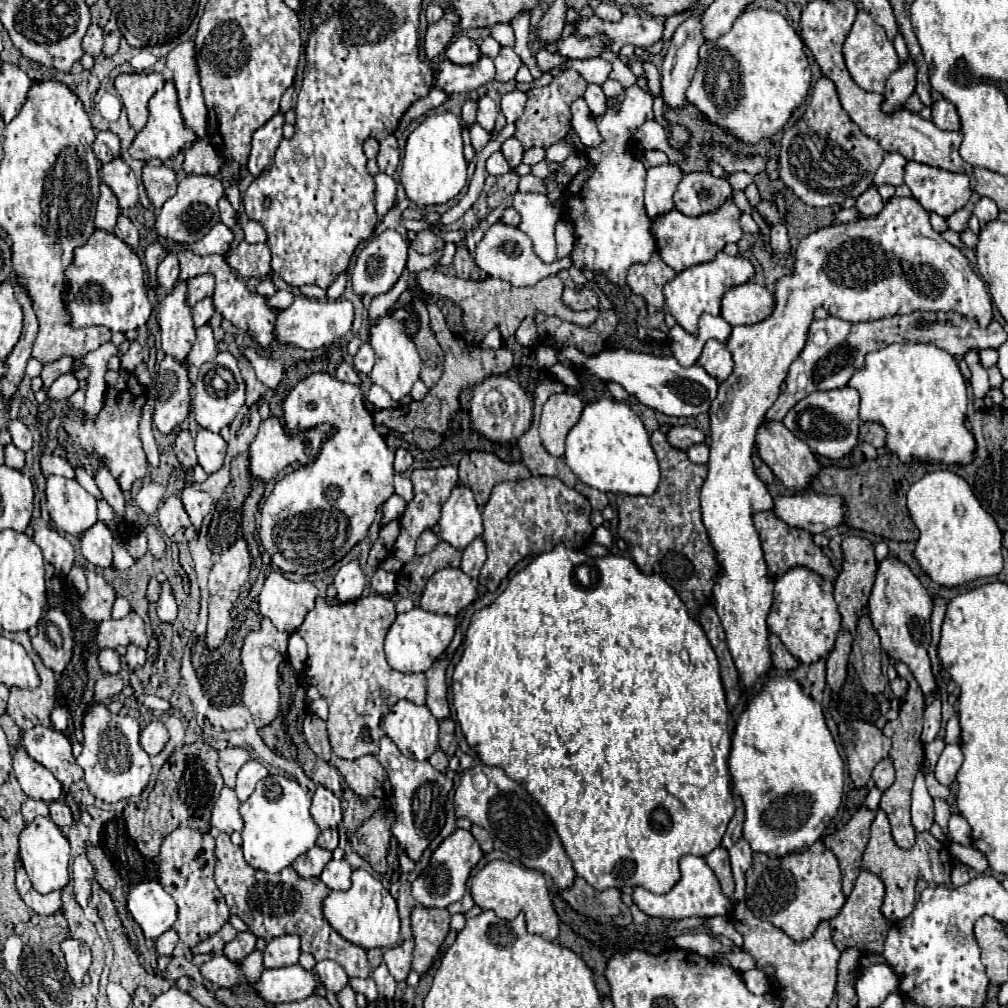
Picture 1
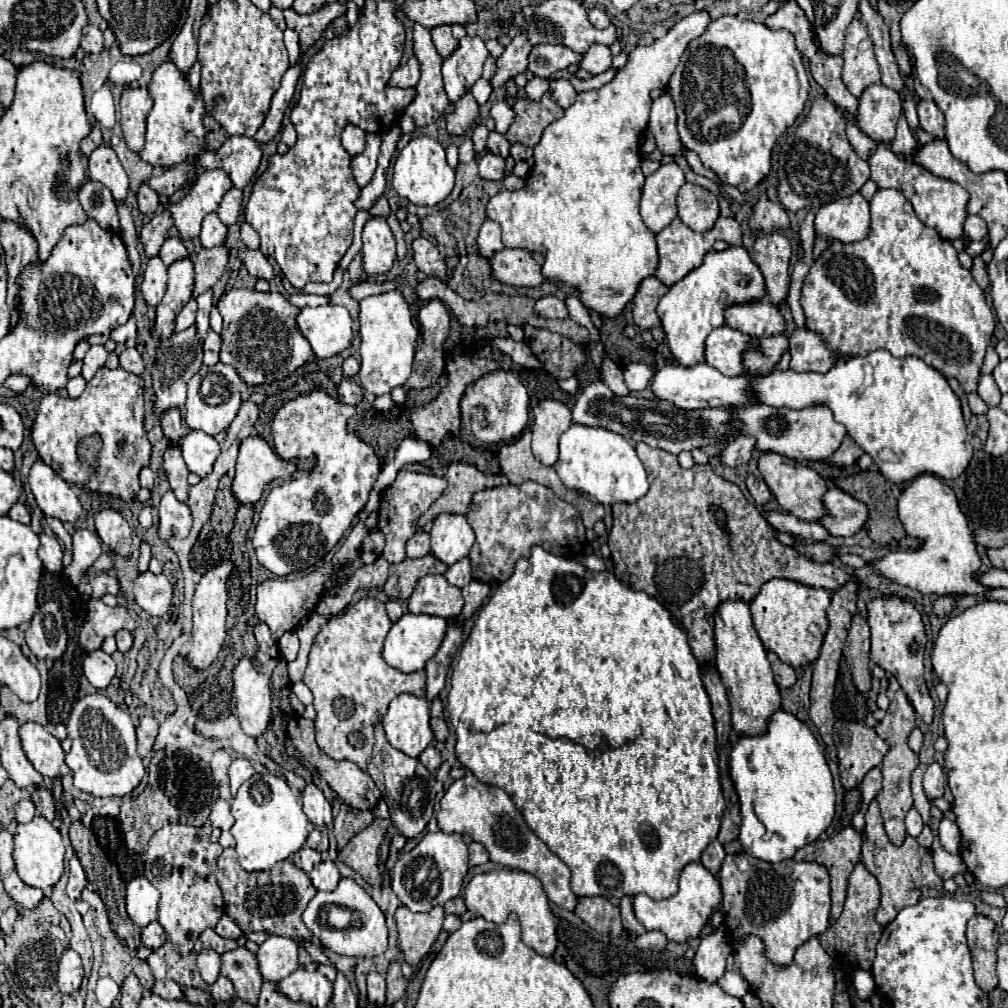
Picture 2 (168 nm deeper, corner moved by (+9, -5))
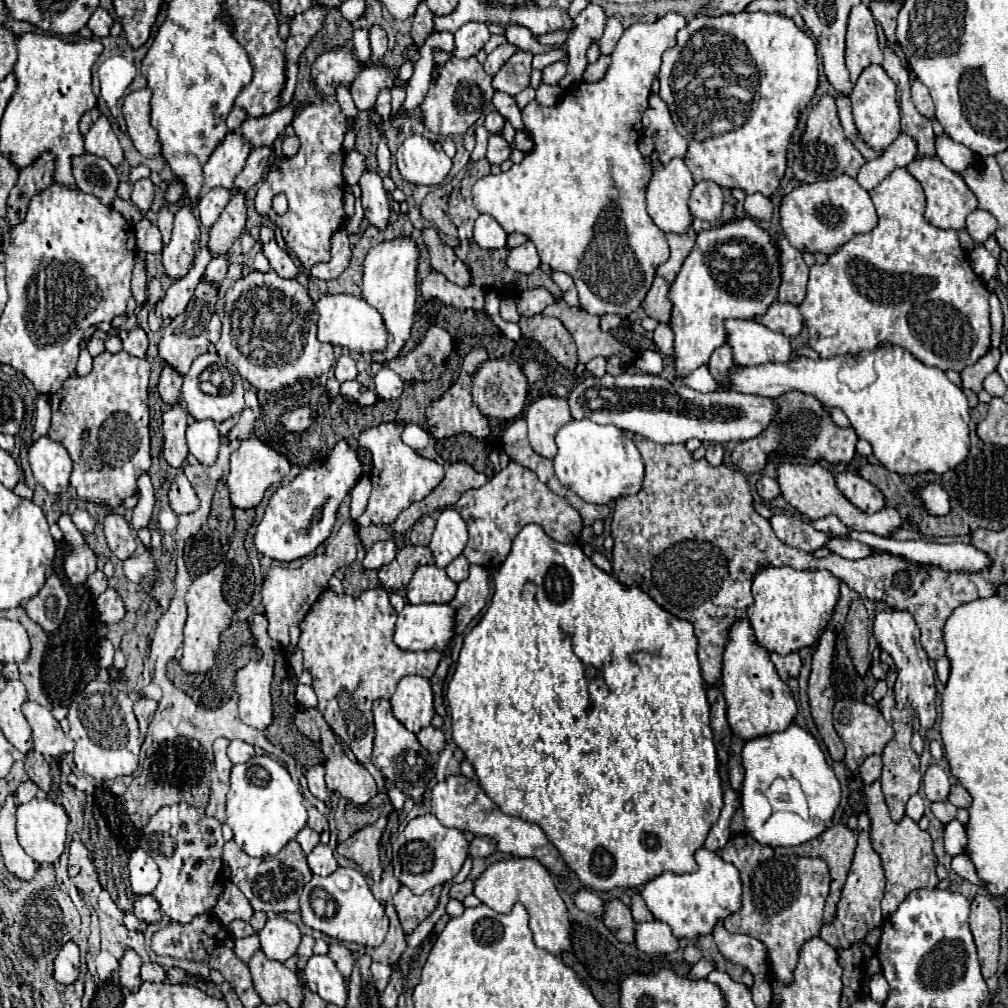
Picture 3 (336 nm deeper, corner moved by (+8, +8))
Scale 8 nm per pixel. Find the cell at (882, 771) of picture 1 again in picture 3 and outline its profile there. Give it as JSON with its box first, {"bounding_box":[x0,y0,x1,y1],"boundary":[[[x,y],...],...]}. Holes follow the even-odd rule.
{"bounding_box":[859,756,883,784],"boundary":[[[869,756],[861,766],[859,766],[859,774],[863,778],[865,784],[875,782],[881,776],[883,764],[881,764],[881,756]]]}

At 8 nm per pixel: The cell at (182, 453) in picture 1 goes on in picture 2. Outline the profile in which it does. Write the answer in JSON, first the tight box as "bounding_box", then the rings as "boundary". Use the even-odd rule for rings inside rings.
{"bounding_box":[160,409,184,447],"boundary":[[[170,409],[162,415],[160,419],[164,435],[170,443],[174,443],[174,447],[180,445],[182,437],[184,437],[184,427],[182,427],[182,417],[180,417],[180,409]]]}

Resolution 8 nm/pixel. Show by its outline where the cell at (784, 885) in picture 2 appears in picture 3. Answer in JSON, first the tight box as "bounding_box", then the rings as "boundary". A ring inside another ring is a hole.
{"bounding_box":[717,834,829,984],"boundary":[[[739,834],[729,838],[729,842],[717,850],[717,854],[733,862],[743,880],[743,908],[725,918],[725,928],[729,932],[749,934],[767,944],[771,972],[775,980],[783,984],[793,982],[793,970],[797,966],[797,956],[801,946],[819,936],[823,926],[823,906],[829,894],[829,868],[821,858],[799,858],[795,866],[793,882],[793,858],[775,856],[769,846],[755,842],[749,834]]]}

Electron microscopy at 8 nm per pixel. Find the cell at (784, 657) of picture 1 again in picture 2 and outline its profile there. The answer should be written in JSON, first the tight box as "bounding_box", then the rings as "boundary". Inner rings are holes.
{"bounding_box":[768,651,796,687],"boundary":[[[768,651],[768,659],[772,663],[772,671],[774,671],[774,681],[778,687],[792,687],[794,681],[796,681],[796,673],[790,665],[782,663],[778,659],[778,655],[774,655],[772,651]]]}

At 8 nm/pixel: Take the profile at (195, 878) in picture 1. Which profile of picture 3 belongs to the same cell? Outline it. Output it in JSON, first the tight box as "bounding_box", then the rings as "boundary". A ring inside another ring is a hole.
{"bounding_box":[139,802,225,924],"boundary":[[[185,802],[165,806],[143,828],[139,844],[161,870],[161,880],[153,890],[153,896],[171,920],[187,924],[193,916],[213,910],[219,894],[223,892],[219,858],[225,844],[221,836],[221,824],[215,818],[207,818],[201,810]]]}

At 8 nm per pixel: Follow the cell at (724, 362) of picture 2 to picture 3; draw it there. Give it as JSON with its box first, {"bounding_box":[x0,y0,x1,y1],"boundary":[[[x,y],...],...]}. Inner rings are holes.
{"bounding_box":[727,320,789,366],"boundary":[[[727,320],[727,344],[739,366],[761,366],[767,362],[789,362],[789,340],[757,320]]]}

